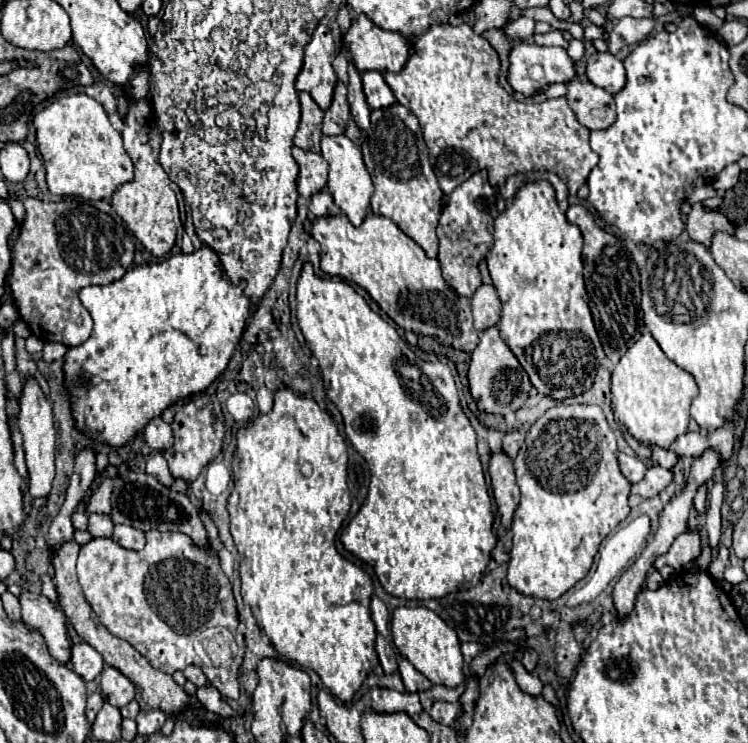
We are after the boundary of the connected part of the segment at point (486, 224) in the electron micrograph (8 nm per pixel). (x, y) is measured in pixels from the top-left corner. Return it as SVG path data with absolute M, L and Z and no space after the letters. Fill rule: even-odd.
M476 172L466 182L462 182L448 198L448 204L442 210L440 224L436 228L440 240L438 260L442 266L442 276L448 280L450 286L456 288L462 296L470 298L474 290L482 284L478 260L488 254L492 246L492 232L494 232L494 218L506 208L502 196L496 188L488 182L488 172Z

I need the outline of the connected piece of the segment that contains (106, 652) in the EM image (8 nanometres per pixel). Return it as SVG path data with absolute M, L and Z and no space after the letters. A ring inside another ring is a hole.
M68 540L62 546L58 546L54 552L50 552L50 564L54 568L54 584L56 584L56 590L58 590L58 602L60 602L62 612L66 614L66 618L70 620L70 624L74 626L74 630L78 632L78 636L82 640L86 640L94 650L98 650L104 656L104 662L108 666L120 670L126 678L132 680L132 684L136 686L136 702L140 704L142 710L160 708L166 714L172 714L172 712L178 712L180 708L184 708L188 702L192 702L192 708L198 710L200 708L198 700L196 698L190 698L182 690L182 686L178 686L172 680L170 674L164 674L164 672L152 668L152 664L132 644L128 644L126 640L110 634L108 628L104 628L100 624L100 620L96 618L92 606L86 602L84 592L82 592L82 586L80 586L78 576L76 576L76 558L78 558L78 552L80 552L80 546L74 540Z

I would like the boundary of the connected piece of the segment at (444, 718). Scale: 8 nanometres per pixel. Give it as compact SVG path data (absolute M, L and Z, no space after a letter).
M436 702L430 710L430 716L432 720L440 722L440 724L446 724L446 726L452 726L454 724L454 718L458 714L458 706L456 704L450 704L450 702Z

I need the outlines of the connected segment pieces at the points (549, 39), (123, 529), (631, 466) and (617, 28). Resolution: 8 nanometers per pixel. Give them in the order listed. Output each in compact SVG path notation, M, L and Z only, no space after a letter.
M552 30L548 34L534 34L534 42L540 44L540 46L562 46L566 48L568 46L568 40L564 38L564 34L560 30Z
M118 524L114 526L114 536L112 536L114 542L118 542L122 548L128 548L128 550L142 550L146 540L144 540L144 534L132 526L124 526L124 524Z
M620 452L618 454L618 462L620 462L620 470L622 470L622 474L626 476L628 482L636 484L636 482L640 482L646 476L648 468L646 468L646 464L638 456L630 456L630 454Z
M620 18L612 28L612 46L608 40L608 48L612 54L618 54L624 46L634 46L644 40L654 28L652 18Z

